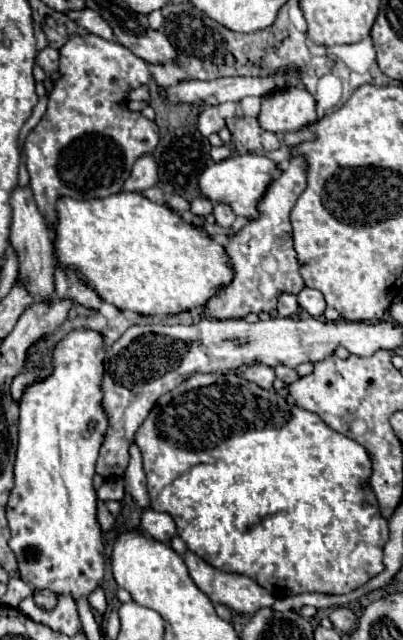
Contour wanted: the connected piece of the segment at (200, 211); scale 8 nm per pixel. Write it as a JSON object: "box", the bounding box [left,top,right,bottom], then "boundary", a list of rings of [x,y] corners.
{"box":[190,197,214,217],"boundary":[[[198,197],[198,199],[194,199],[194,201],[192,201],[190,211],[192,211],[194,215],[206,217],[206,215],[210,215],[210,213],[214,211],[214,205],[212,205],[212,201],[204,201],[204,197]]]}

